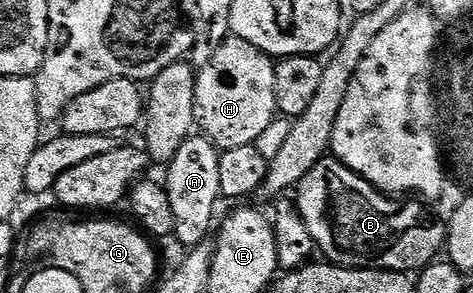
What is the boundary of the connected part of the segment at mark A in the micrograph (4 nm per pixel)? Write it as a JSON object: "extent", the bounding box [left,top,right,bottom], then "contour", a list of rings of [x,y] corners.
{"extent":[165,134,221,249],"contour":[[[192,134],[177,150],[176,156],[166,168],[165,186],[169,205],[173,205],[173,221],[175,222],[174,238],[184,243],[184,248],[190,249],[204,242],[211,231],[211,222],[215,219],[215,206],[221,203],[219,186],[220,148],[202,134]]]}

